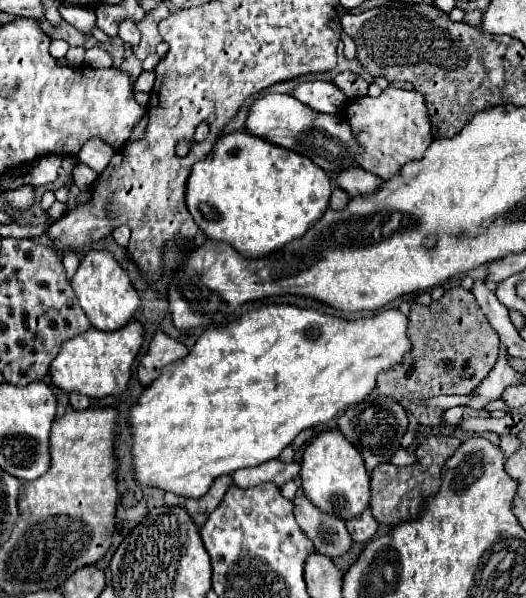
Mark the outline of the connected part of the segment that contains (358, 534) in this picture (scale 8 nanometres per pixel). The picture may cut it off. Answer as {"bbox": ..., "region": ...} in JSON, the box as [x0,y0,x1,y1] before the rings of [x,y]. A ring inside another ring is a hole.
{"bbox":[347,510,377,544],"region":[[[371,510],[363,512],[359,518],[347,520],[347,530],[349,530],[353,542],[367,544],[367,542],[373,538],[373,534],[377,532],[377,522],[375,522],[375,518],[371,516]]]}

